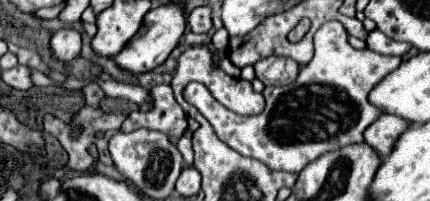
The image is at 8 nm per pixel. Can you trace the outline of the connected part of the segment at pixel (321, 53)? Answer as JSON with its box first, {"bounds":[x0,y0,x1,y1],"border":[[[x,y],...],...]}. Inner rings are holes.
{"bounds":[184,21,402,173],"border":[[[338,21],[324,23],[316,31],[314,41],[314,59],[300,69],[294,83],[264,89],[266,107],[260,115],[234,115],[222,107],[202,83],[190,83],[184,89],[184,99],[208,119],[216,135],[234,151],[260,159],[272,171],[300,173],[320,155],[364,141],[364,129],[380,117],[380,111],[368,103],[368,91],[402,63],[400,57],[354,49],[348,43],[346,29]]]}

